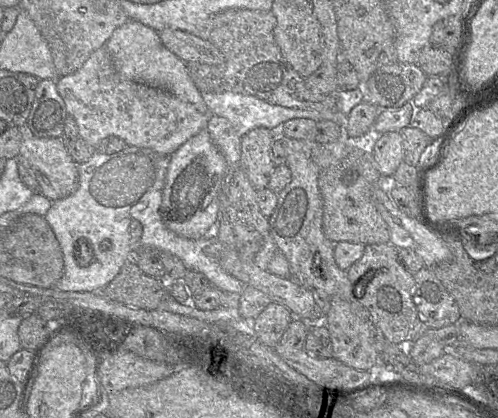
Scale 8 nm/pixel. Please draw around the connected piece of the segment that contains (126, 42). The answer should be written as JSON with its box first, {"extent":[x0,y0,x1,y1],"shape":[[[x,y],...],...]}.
{"extent":[105,19,209,113],"shape":[[[129,19],[114,30],[105,46],[117,72],[122,77],[166,90],[181,100],[193,104],[201,113],[209,113],[200,91],[189,75],[187,64],[163,45],[159,32],[155,29]]]}

